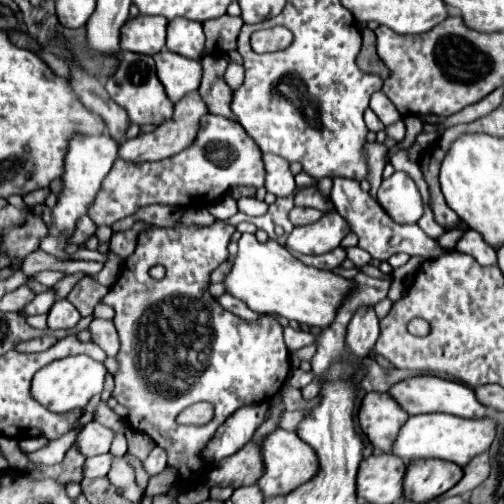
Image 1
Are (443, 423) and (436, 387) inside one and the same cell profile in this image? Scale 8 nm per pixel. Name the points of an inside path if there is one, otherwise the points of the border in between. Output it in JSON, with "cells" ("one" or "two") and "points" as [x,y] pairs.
{"cells":"two","points":[[409,416],[429,413],[446,413],[453,414],[454,416],[459,416],[460,418],[469,419],[480,419],[483,417],[487,417]]}

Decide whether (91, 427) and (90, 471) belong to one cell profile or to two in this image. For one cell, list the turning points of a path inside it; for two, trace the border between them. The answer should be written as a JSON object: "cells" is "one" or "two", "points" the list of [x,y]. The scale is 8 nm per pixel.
{"cells":"two","points":[[85,459],[110,453]]}

